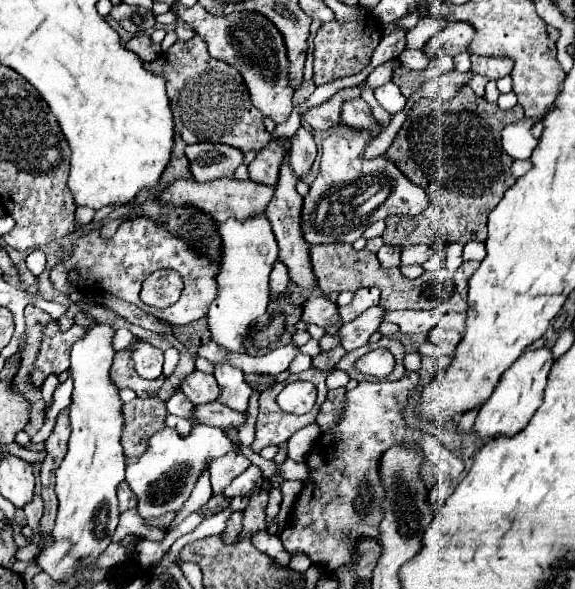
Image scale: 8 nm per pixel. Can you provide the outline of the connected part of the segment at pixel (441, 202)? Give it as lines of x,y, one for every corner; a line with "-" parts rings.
465,86
453,100
449,102
435,102
435,100
421,100
417,102
407,120
403,122
399,134
395,136
391,148
387,150
387,156
401,168
401,172
417,186
423,186
423,190
429,194
431,204
425,212
419,216
389,216
385,220
385,232
381,234
383,242
397,244
397,246
409,246
409,244
467,244
469,240
485,242
487,238
487,216
489,212
501,202
507,188
515,184
515,178
511,174
513,158
501,148
501,130
523,118
521,106
515,106
507,112
499,110
497,104
487,102
485,98
475,96
475,92

